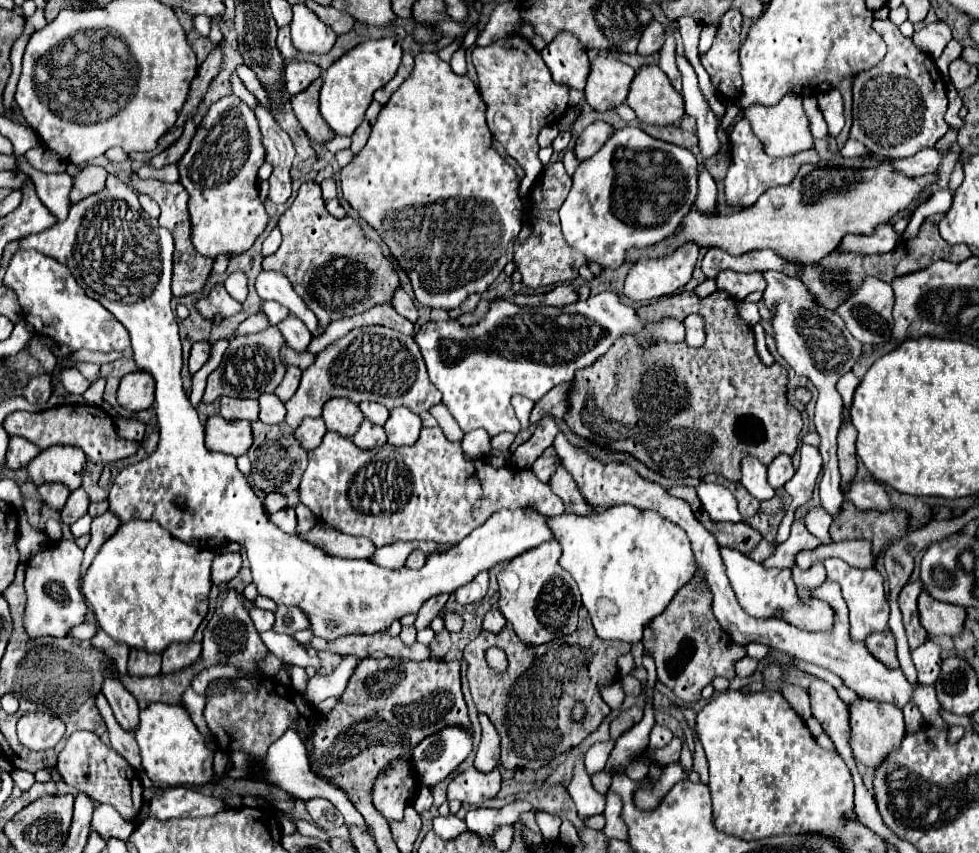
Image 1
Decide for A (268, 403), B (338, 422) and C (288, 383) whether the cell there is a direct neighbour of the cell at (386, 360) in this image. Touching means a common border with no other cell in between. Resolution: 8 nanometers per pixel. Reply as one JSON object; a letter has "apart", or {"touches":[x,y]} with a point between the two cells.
{"A":{"touches":[285,411]},"B":{"touches":[335,397]},"C":{"touches":[297,389]}}

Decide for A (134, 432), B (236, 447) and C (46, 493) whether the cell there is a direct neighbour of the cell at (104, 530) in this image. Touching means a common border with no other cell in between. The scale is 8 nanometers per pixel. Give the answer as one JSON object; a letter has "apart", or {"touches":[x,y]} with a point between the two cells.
{"A":"apart","B":"apart","C":"apart"}

